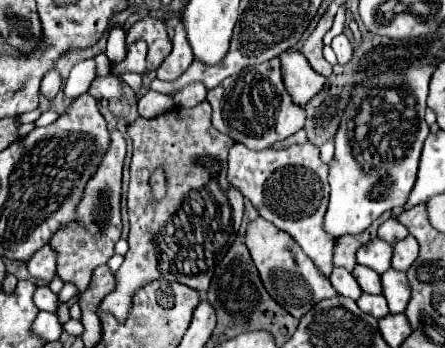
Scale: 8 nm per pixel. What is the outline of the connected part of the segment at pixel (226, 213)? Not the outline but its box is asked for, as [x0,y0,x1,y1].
[99,102,243,320]

